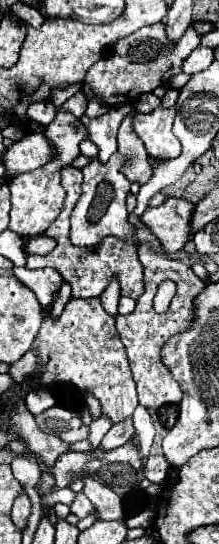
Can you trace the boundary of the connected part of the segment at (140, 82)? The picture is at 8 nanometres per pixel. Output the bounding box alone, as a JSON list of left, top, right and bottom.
[83,23,201,107]

